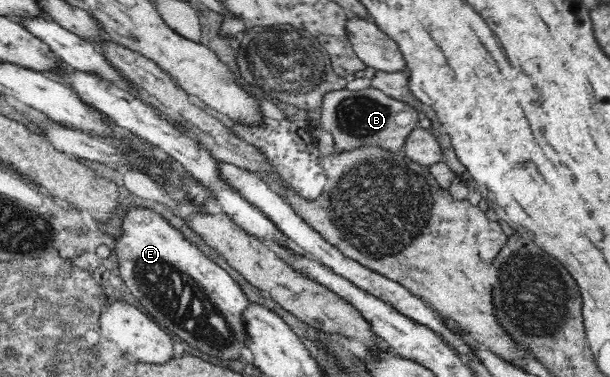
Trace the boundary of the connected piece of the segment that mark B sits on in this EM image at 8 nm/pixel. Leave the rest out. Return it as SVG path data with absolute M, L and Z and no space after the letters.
M373 86L359 90L341 90L327 92L321 103L321 125L330 132L334 148L350 151L365 145L377 145L391 152L402 152L408 134L419 127L418 111L410 104L387 96Z

